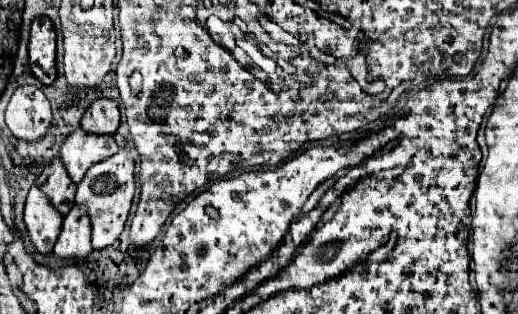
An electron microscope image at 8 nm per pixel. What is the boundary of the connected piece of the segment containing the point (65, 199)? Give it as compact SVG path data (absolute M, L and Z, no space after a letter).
M56 157L50 165L44 167L44 171L38 177L38 187L48 195L50 203L56 207L58 213L66 215L70 207L74 205L74 195L76 195L76 185L70 181L68 173L64 173L64 165L60 157Z

